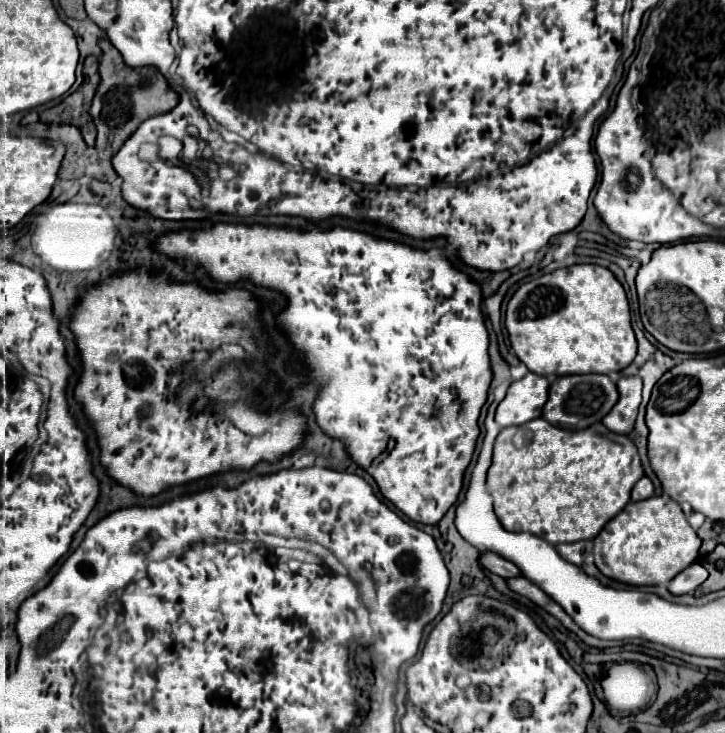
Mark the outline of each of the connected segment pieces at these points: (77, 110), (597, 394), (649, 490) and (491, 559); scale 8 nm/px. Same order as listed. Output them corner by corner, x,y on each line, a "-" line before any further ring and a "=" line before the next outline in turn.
88,56
84,62
83,70
87,83
81,83
81,87
73,95
65,97
59,105
47,109
41,117
47,123
67,123
67,125
79,127
85,143
91,147
95,145
97,131
95,131
95,125
89,117
89,107
91,107
93,95
95,95
100,82
98,67
98,58
=
565,375
557,377
549,387
549,399
543,407
543,417
567,429
587,429
601,421
617,403
619,391
609,375
=
643,477
635,483
631,491
631,501
643,501
643,499
649,499
651,495
653,495
653,483
649,477
=
481,551
481,553
479,553
479,565
481,565
483,569
487,569
487,571
499,575
499,577
503,577
503,579
521,575
519,569
517,569
511,561
503,559
503,557
499,557
499,555
491,553
491,551

